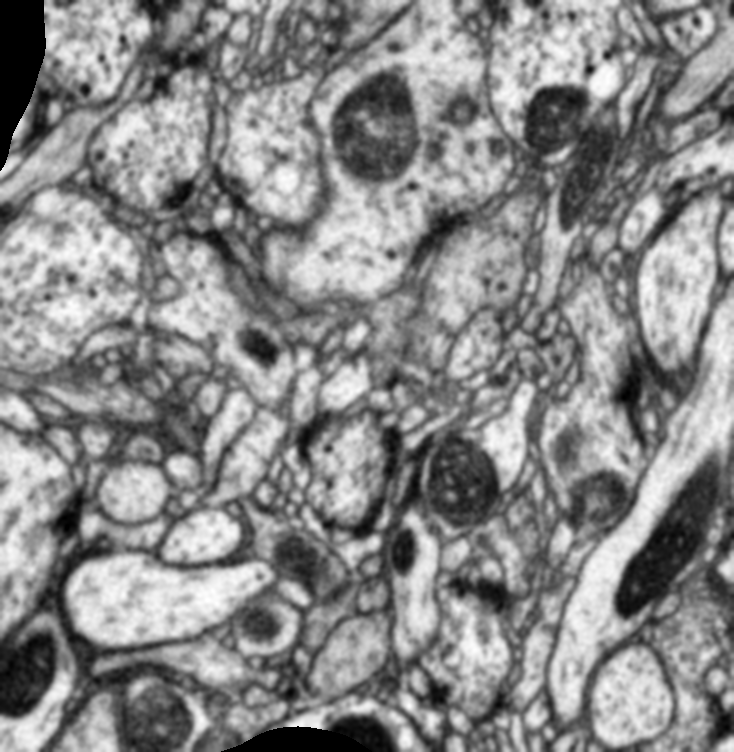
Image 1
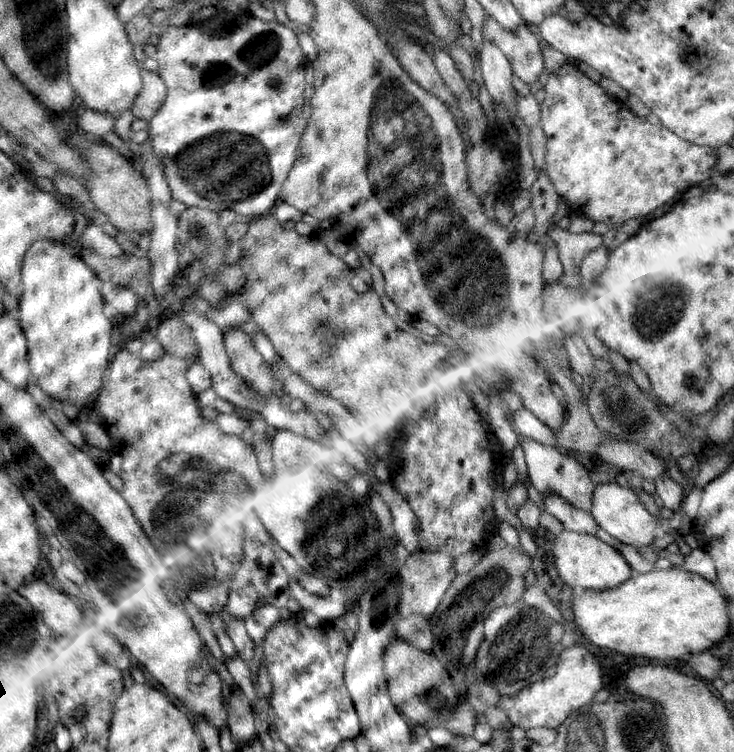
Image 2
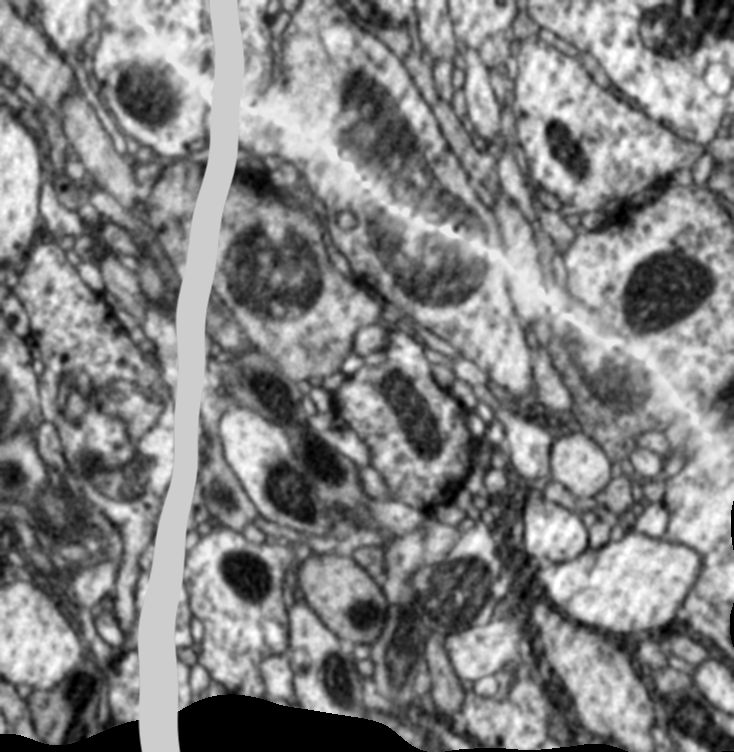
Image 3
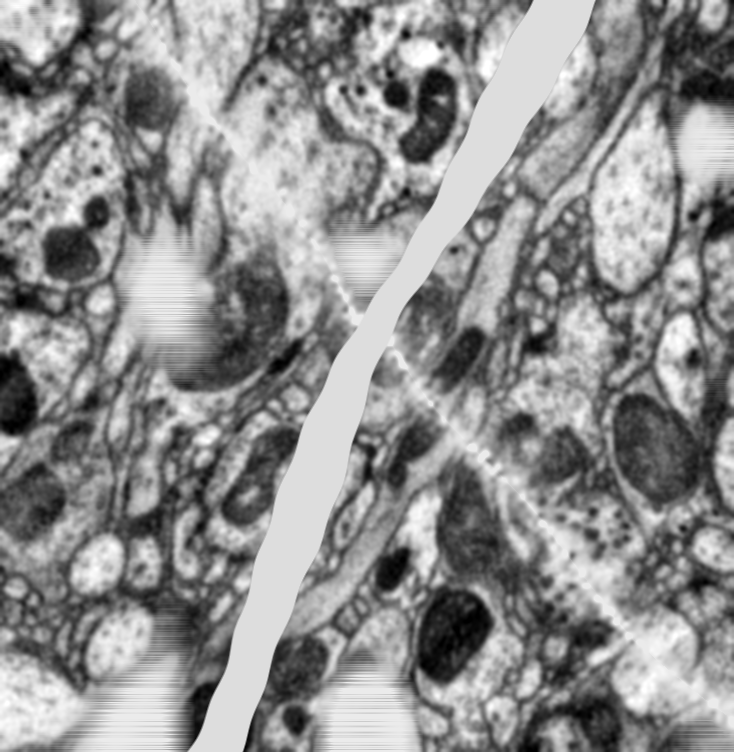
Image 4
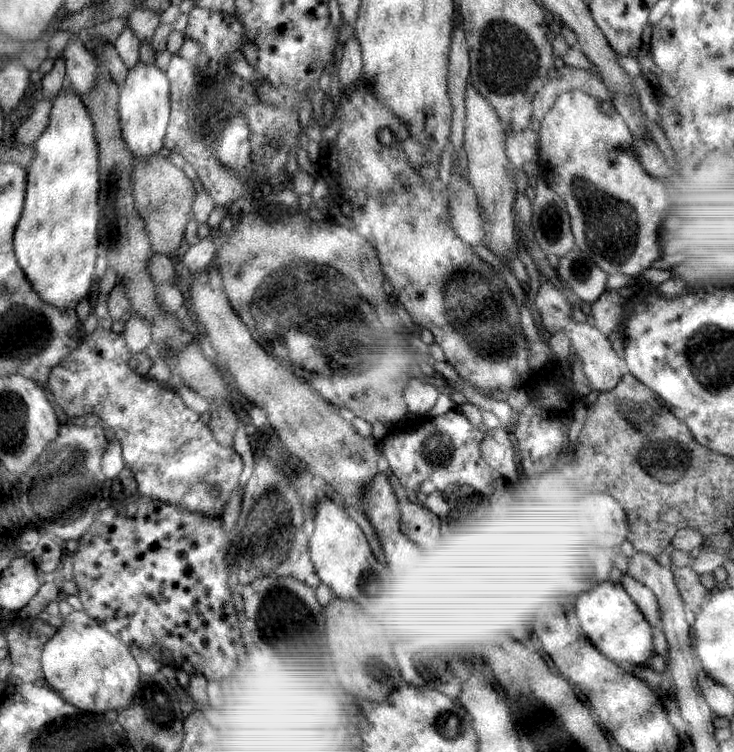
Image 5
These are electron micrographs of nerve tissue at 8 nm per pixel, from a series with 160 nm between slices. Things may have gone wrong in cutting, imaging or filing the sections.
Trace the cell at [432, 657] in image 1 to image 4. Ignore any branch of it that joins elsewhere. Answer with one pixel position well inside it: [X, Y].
[459, 649]

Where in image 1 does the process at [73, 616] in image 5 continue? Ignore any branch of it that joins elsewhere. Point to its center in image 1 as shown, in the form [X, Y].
[630, 700]

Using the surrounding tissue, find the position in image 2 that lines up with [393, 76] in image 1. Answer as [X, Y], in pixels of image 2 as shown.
[385, 102]

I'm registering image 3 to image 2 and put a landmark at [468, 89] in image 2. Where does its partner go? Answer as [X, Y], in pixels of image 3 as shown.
[441, 69]

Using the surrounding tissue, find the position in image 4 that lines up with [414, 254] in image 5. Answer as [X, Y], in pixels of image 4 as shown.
[291, 277]

